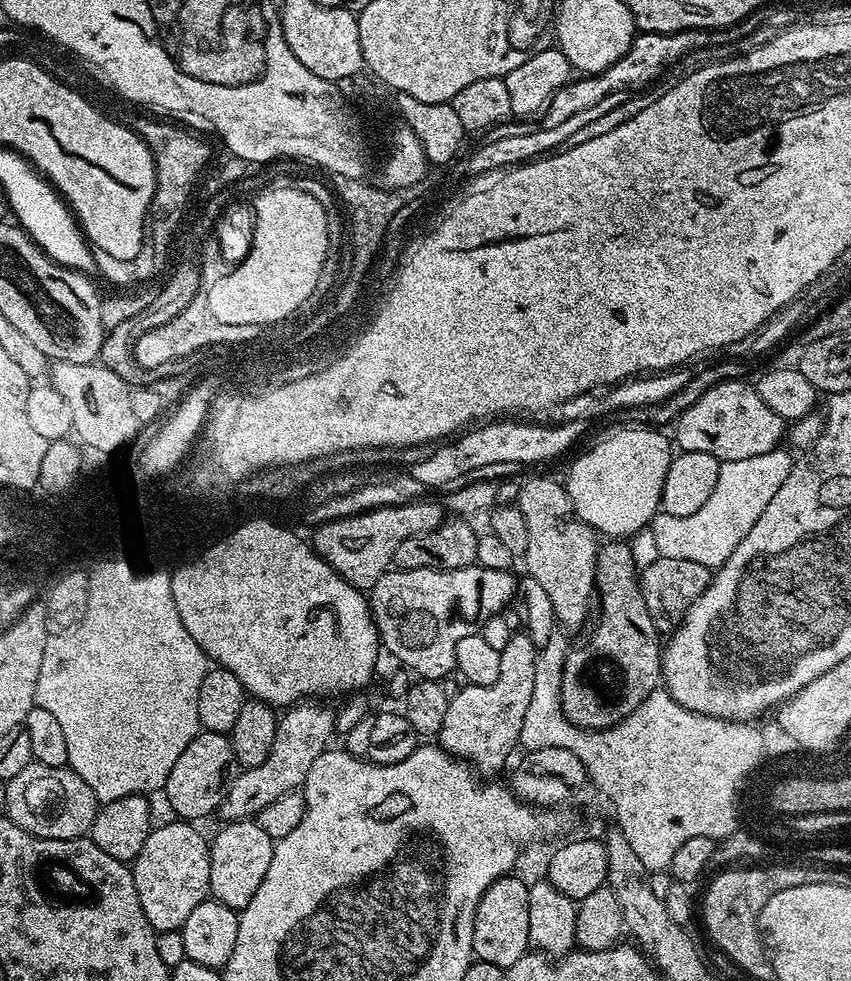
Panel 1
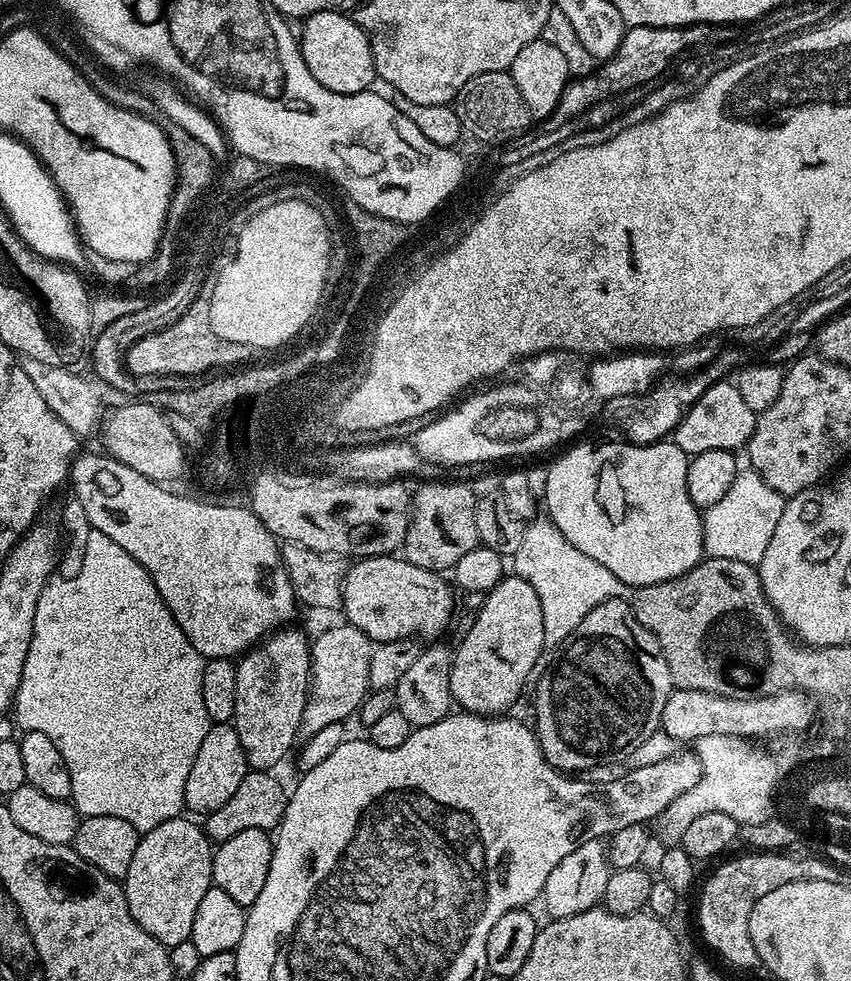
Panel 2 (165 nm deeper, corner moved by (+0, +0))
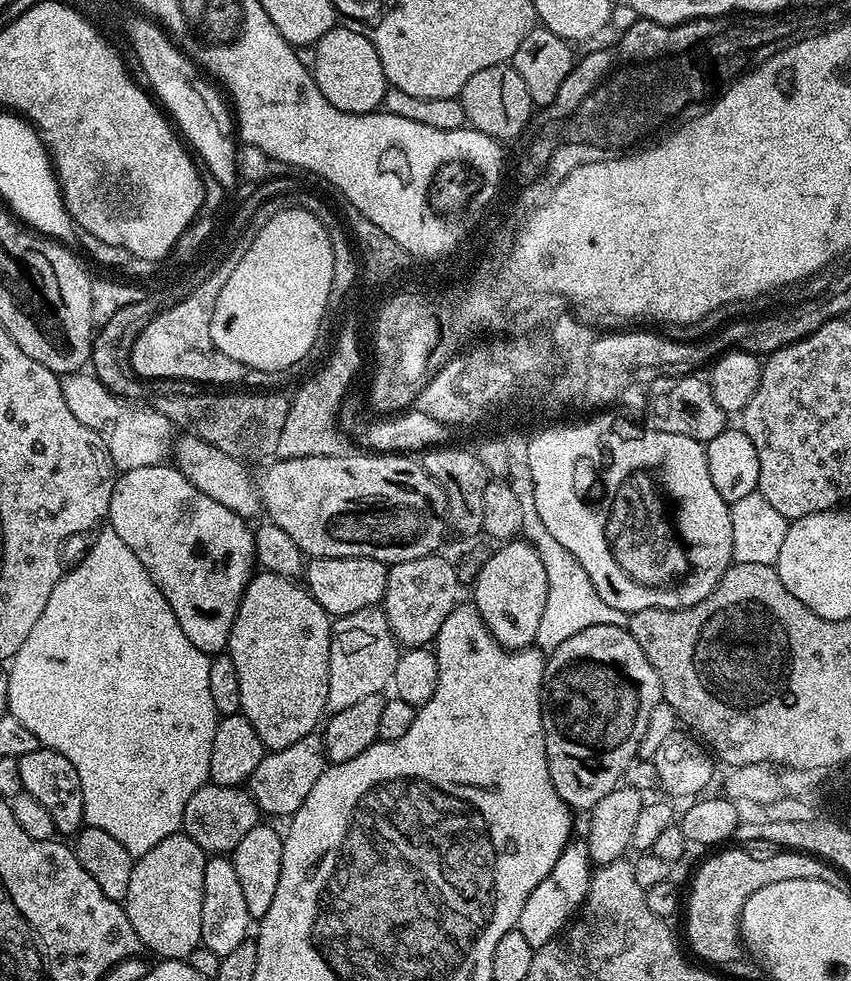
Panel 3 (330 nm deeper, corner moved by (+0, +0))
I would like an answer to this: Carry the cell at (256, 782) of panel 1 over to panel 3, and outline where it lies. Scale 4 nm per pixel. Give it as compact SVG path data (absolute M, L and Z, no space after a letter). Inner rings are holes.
M383 607L363 608L354 610L354 614L335 617L330 638L327 711L346 710L346 706L354 706L361 698L381 695L383 688L391 685L401 651Z

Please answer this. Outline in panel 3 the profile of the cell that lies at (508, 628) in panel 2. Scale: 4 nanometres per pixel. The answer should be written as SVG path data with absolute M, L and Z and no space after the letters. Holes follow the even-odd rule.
M517 538L499 545L489 560L481 563L471 585L471 603L486 622L490 634L509 650L535 645L538 624L546 609L547 574L538 550L524 538Z

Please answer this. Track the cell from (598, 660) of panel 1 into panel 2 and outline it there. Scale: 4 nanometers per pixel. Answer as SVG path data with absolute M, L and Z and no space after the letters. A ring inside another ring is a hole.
M609 598L594 606L560 644L535 684L536 741L550 766L564 774L571 773L571 768L587 770L602 763L623 761L635 754L642 742L653 739L661 731L662 710L674 690L670 666L658 638L638 622L631 603L624 598Z

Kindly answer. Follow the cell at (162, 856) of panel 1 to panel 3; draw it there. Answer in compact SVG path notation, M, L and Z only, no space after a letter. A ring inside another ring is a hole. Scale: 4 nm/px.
M178 831L170 838L162 838L154 850L146 850L146 854L135 857L130 870L130 886L126 890L126 898L122 901L124 913L130 918L130 926L134 926L134 934L138 934L141 945L156 955L160 960L187 961L194 949L201 947L202 938L202 881L206 878L206 862L209 857L183 831Z

